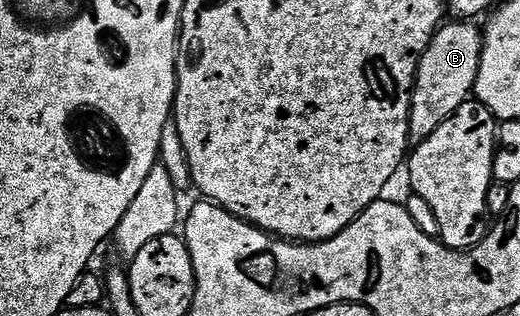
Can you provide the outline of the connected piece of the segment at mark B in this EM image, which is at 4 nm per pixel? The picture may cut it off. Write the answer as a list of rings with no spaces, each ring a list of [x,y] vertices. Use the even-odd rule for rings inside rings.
[[[459,19],[451,23],[453,25],[441,24],[432,37],[430,47],[426,47],[426,51],[420,57],[420,66],[416,72],[416,86],[412,88],[410,131],[408,132],[409,138],[416,143],[425,141],[430,135],[434,135],[434,131],[438,131],[438,127],[442,127],[442,123],[446,123],[446,119],[450,119],[454,111],[458,111],[458,107],[462,107],[469,101],[476,88],[478,67],[484,50],[484,35],[481,26],[472,21]]]

